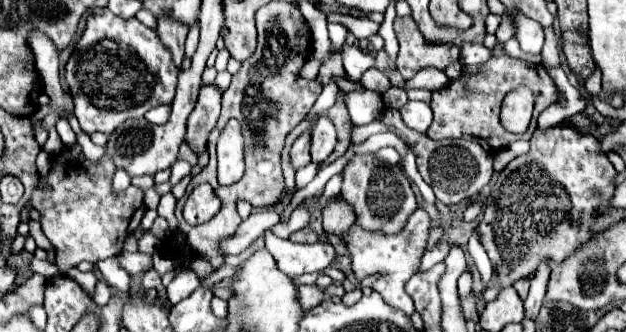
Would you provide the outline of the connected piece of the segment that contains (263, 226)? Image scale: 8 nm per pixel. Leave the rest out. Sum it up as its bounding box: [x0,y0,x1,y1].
[225,210,281,254]

